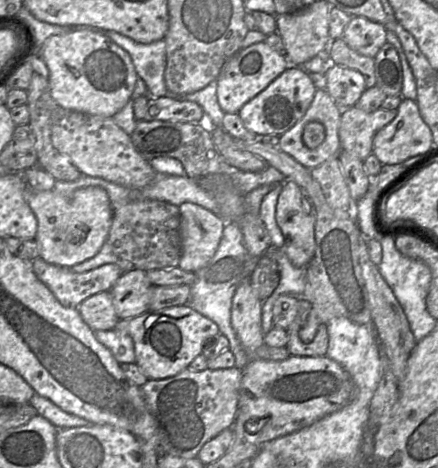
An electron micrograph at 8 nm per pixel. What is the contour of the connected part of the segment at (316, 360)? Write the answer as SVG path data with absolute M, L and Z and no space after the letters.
M290 356L283 361L268 361L252 358L242 370L241 389L237 415L245 415L245 424L250 420L265 420L258 435L246 431L245 438L263 446L279 437L304 429L323 417L349 404L356 394L351 375L336 361L325 356Z

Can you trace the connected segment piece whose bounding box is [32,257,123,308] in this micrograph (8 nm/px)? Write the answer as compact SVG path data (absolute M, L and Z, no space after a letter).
M41 257L32 261L33 270L38 279L53 293L55 298L66 307L78 308L89 297L104 291L110 291L123 275L122 269L115 264L106 264L94 270L76 273L70 268L50 264Z

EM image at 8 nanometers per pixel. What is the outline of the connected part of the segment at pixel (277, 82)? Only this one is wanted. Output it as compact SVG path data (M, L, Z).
M289 65L263 91L244 104L237 113L244 127L259 136L282 135L304 116L314 98L316 89L308 73L301 67Z

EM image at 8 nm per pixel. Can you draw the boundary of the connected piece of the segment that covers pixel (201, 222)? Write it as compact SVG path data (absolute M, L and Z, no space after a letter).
M193 203L179 206L182 255L178 267L196 273L215 255L227 221L218 214Z

